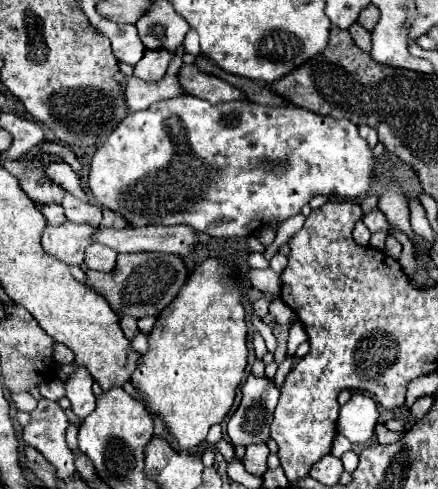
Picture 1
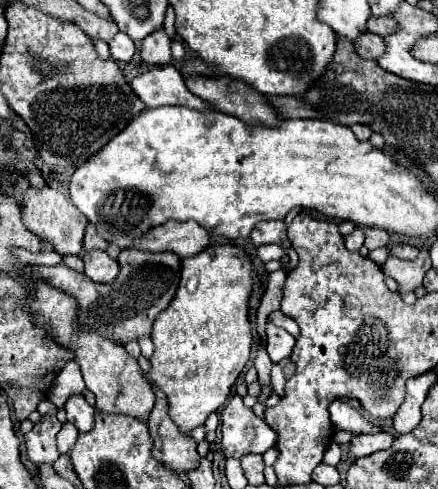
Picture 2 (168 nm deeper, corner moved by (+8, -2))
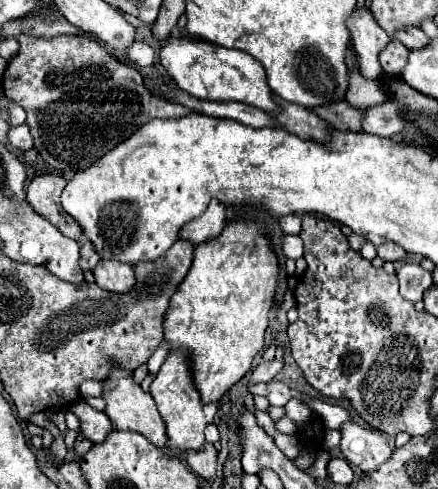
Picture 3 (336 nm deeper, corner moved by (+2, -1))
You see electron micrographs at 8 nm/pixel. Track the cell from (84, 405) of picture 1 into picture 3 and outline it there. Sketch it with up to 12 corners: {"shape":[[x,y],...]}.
{"shape":[[82,399],[70,409],[92,443],[102,443],[114,429],[106,413]]}

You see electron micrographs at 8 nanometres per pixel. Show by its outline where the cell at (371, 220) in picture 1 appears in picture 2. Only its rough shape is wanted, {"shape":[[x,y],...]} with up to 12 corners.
{"shape":[[364,230],[368,250],[388,244],[386,230]]}

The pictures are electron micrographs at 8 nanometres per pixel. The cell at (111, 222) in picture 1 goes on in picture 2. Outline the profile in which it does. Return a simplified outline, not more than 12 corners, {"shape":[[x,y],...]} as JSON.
{"shape":[[86,226],[84,250],[106,250],[108,242],[96,234],[96,226]]}

